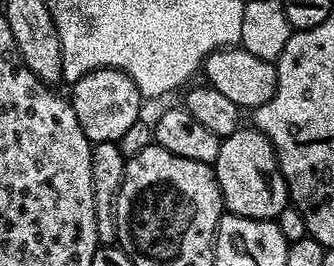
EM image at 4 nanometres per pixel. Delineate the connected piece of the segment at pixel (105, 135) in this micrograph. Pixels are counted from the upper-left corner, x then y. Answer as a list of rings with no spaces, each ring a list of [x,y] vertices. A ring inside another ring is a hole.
[[[95,69],[82,79],[71,82],[70,100],[74,107],[74,115],[78,115],[78,123],[82,123],[82,131],[89,141],[119,142],[122,135],[126,135],[129,127],[134,127],[136,121],[141,120],[140,104],[142,98],[134,79],[130,79],[117,69]]]

